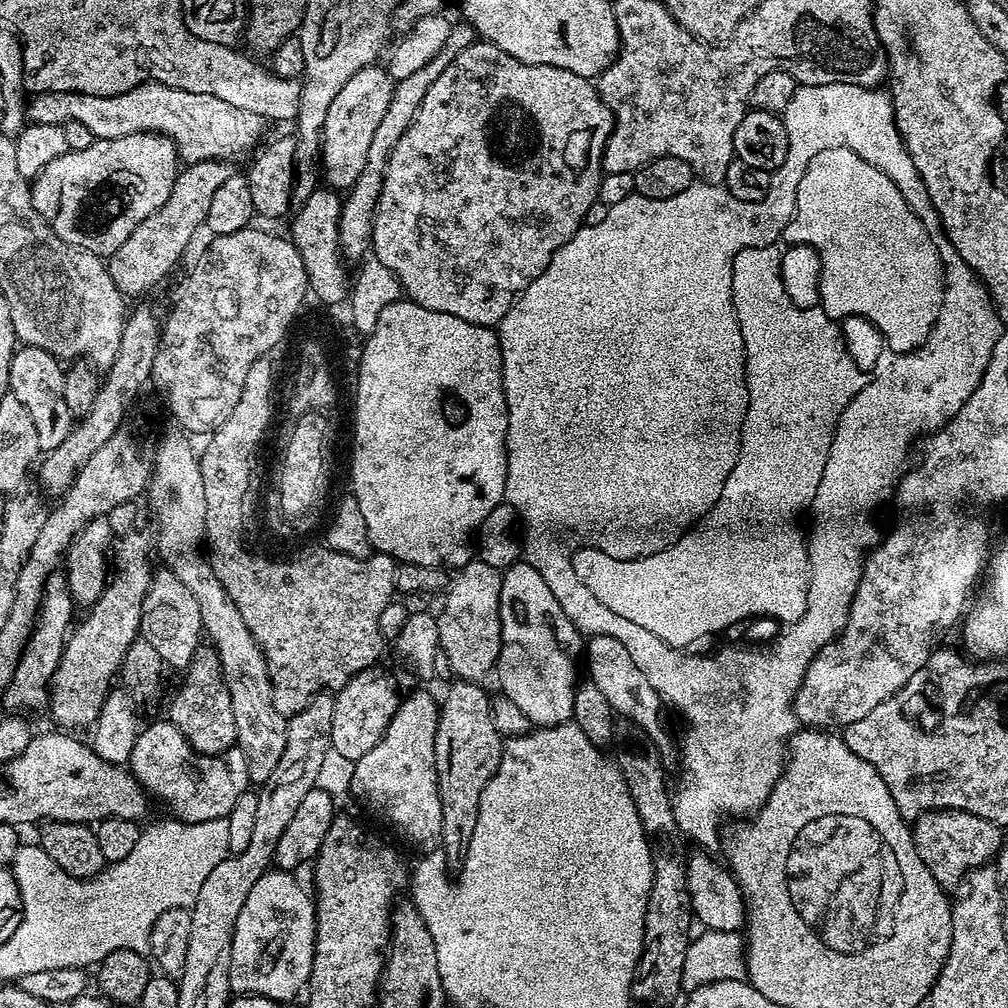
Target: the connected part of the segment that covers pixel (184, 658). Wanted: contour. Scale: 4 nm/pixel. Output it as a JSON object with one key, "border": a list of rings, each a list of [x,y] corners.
{"border":[[[170,570],[157,571],[150,582],[150,590],[146,590],[146,598],[142,602],[142,618],[140,619],[140,636],[158,650],[158,658],[169,669],[187,669],[194,658],[194,650],[201,647],[204,623],[198,610],[198,598],[186,590],[186,586]]]}

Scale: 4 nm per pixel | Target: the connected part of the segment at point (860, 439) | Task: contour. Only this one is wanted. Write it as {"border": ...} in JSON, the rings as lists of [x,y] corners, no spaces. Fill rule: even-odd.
{"border":[[[954,246],[950,248],[940,248],[940,252],[944,252],[944,256],[948,256],[948,260],[952,260],[952,268],[960,268],[960,272],[952,272],[952,276],[956,276],[956,280],[952,280],[952,288],[948,288],[948,304],[944,304],[944,316],[940,316],[940,328],[936,328],[936,336],[932,336],[932,344],[928,344],[928,348],[924,348],[924,352],[916,352],[916,356],[908,356],[908,360],[900,360],[900,364],[896,364],[896,388],[892,388],[888,396],[888,402],[882,404],[882,412],[880,408],[876,412],[864,412],[862,416],[856,410],[842,410],[842,418],[838,418],[838,426],[835,432],[838,435],[838,444],[834,444],[832,448],[832,456],[828,462],[828,474],[826,474],[826,484],[824,490],[818,492],[818,500],[816,500],[816,514],[818,514],[818,524],[816,524],[816,534],[814,534],[814,542],[812,542],[812,554],[814,554],[814,582],[812,582],[812,590],[810,590],[810,602],[808,602],[808,612],[804,616],[804,620],[800,622],[800,626],[787,625],[776,637],[775,640],[765,648],[756,646],[726,646],[716,652],[710,654],[690,654],[685,649],[671,648],[668,652],[668,696],[663,700],[671,707],[674,706],[688,722],[688,730],[682,738],[682,764],[685,768],[681,778],[678,790],[675,789],[673,797],[673,806],[677,824],[685,837],[688,837],[692,842],[698,842],[699,847],[712,848],[710,846],[719,845],[720,842],[720,816],[736,816],[732,818],[740,818],[742,814],[745,816],[751,815],[759,811],[761,805],[768,800],[772,793],[773,787],[780,780],[780,776],[784,771],[786,763],[786,743],[794,736],[799,727],[799,720],[796,717],[795,709],[792,706],[793,698],[801,686],[801,682],[805,678],[805,672],[812,661],[813,654],[840,627],[844,620],[845,608],[847,608],[848,597],[851,596],[852,588],[855,587],[856,573],[859,571],[860,551],[874,538],[874,522],[872,520],[875,507],[880,503],[880,500],[893,495],[900,478],[906,471],[904,463],[908,460],[908,443],[915,436],[923,437],[925,434],[935,433],[937,430],[943,429],[950,417],[958,414],[958,410],[962,410],[962,406],[966,402],[966,398],[970,398],[970,394],[974,394],[974,390],[978,386],[978,382],[982,378],[982,374],[986,370],[986,366],[992,357],[994,346],[998,342],[1002,331],[1000,316],[992,307],[992,297],[988,295],[987,288],[980,283],[980,277],[972,271],[972,267],[967,264],[962,257],[956,253]]]}

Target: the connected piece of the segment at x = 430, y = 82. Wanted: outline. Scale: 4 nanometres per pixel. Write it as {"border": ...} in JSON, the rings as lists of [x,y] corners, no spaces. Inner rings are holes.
{"border":[[[467,22],[453,23],[449,30],[449,37],[446,38],[445,45],[438,50],[438,54],[426,66],[420,70],[415,70],[408,78],[395,81],[390,106],[386,108],[386,115],[379,124],[378,130],[374,130],[374,142],[370,142],[370,154],[366,160],[366,166],[362,166],[362,174],[358,174],[358,182],[354,182],[352,187],[347,189],[342,200],[340,209],[340,250],[345,257],[363,257],[369,251],[372,243],[372,223],[376,220],[376,207],[380,201],[380,195],[384,189],[384,171],[388,168],[388,155],[398,146],[402,134],[408,132],[408,127],[414,122],[418,110],[422,106],[422,98],[426,98],[426,90],[434,86],[438,74],[454,62],[462,50],[466,50],[471,44],[477,43],[478,37],[475,29]]]}

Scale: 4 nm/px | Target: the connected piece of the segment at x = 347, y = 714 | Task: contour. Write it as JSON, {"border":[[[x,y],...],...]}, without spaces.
{"border":[[[380,666],[362,670],[334,696],[334,718],[330,726],[332,735],[331,751],[352,761],[375,748],[387,732],[397,710],[400,708],[402,693],[396,689],[396,680]]]}

